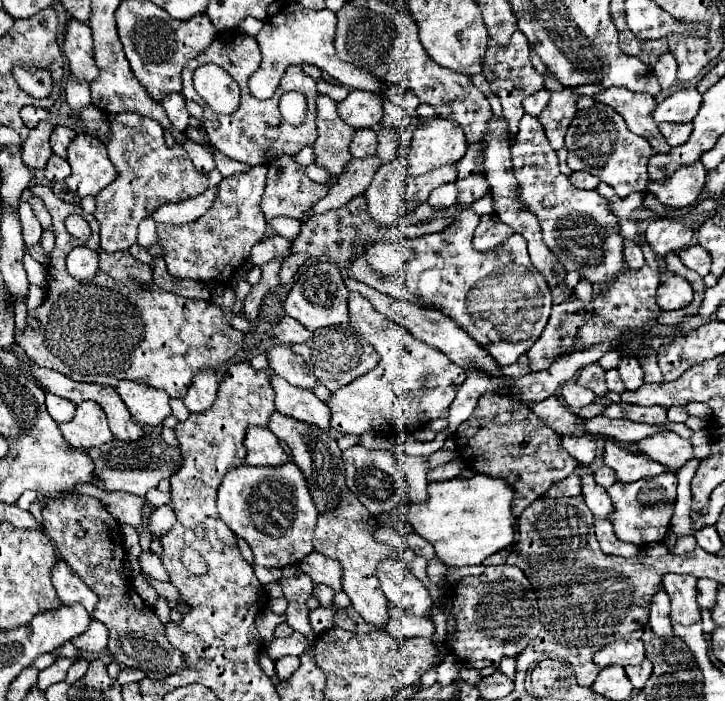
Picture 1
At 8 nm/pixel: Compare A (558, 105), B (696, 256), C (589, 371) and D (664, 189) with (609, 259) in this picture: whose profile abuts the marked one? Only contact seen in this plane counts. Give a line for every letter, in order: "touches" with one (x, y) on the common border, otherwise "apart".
A: touches (545, 134)
B: apart
C: apart
D: apart

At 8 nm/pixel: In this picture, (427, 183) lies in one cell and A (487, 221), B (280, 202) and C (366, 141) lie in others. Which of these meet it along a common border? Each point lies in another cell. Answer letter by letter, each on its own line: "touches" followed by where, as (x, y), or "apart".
A: apart
B: apart
C: apart

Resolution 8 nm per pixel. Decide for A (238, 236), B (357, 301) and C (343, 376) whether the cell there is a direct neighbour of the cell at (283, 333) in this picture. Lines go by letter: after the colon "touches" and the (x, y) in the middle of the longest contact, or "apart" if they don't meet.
A: apart
B: apart
C: touches (304, 342)

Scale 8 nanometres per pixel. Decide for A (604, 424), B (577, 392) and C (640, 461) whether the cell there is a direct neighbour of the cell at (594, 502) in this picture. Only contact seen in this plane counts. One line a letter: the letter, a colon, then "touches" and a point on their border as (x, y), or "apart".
A: apart
B: apart
C: apart

